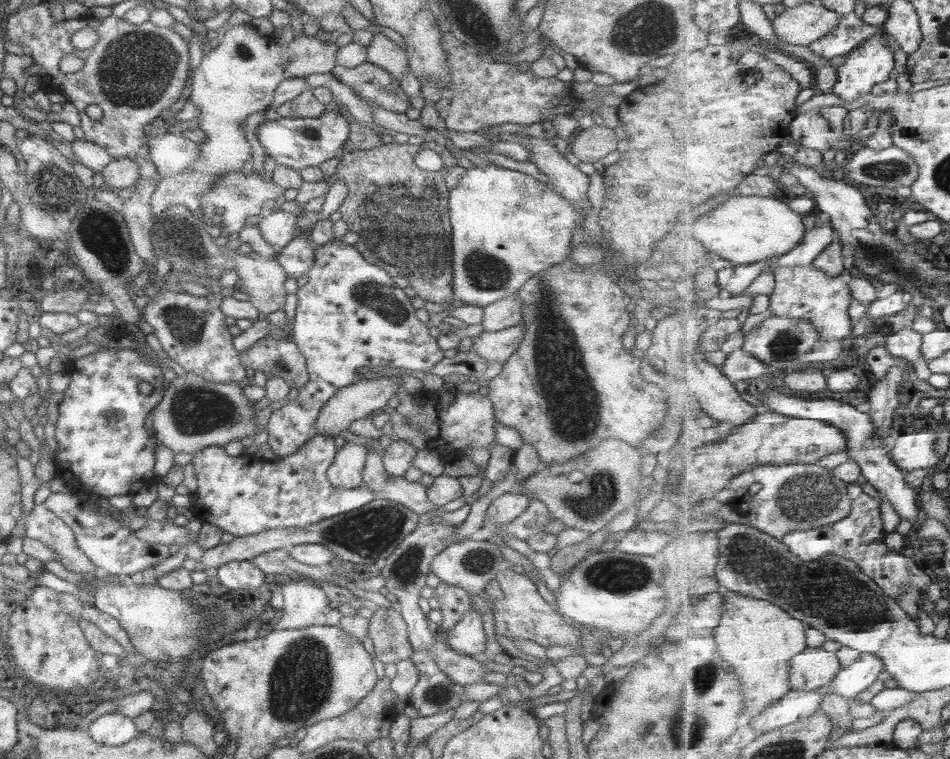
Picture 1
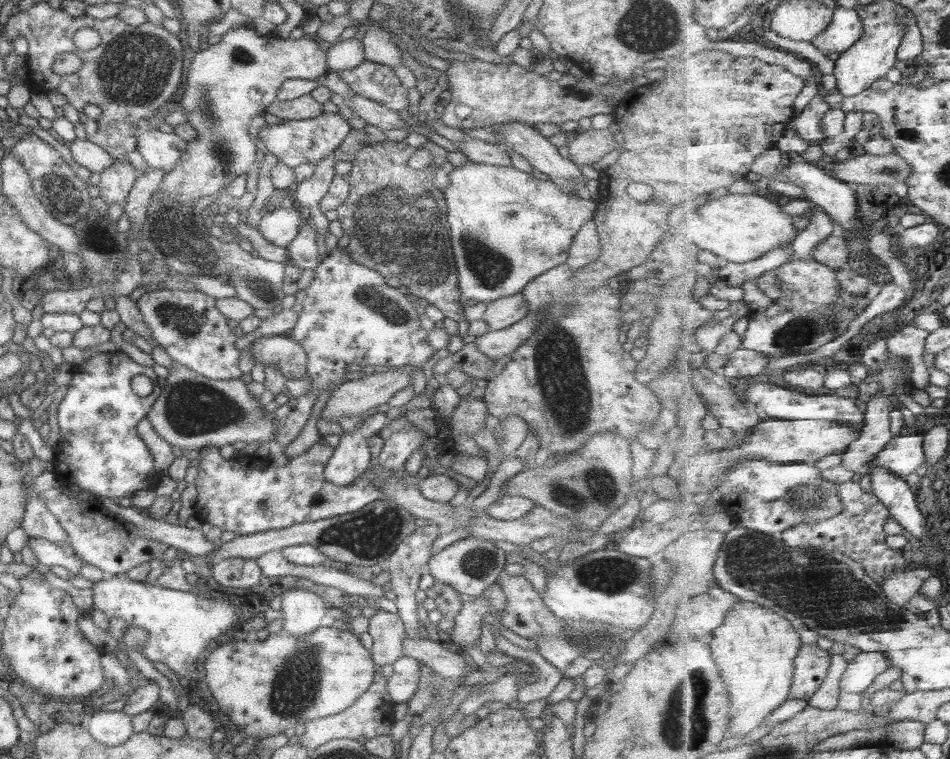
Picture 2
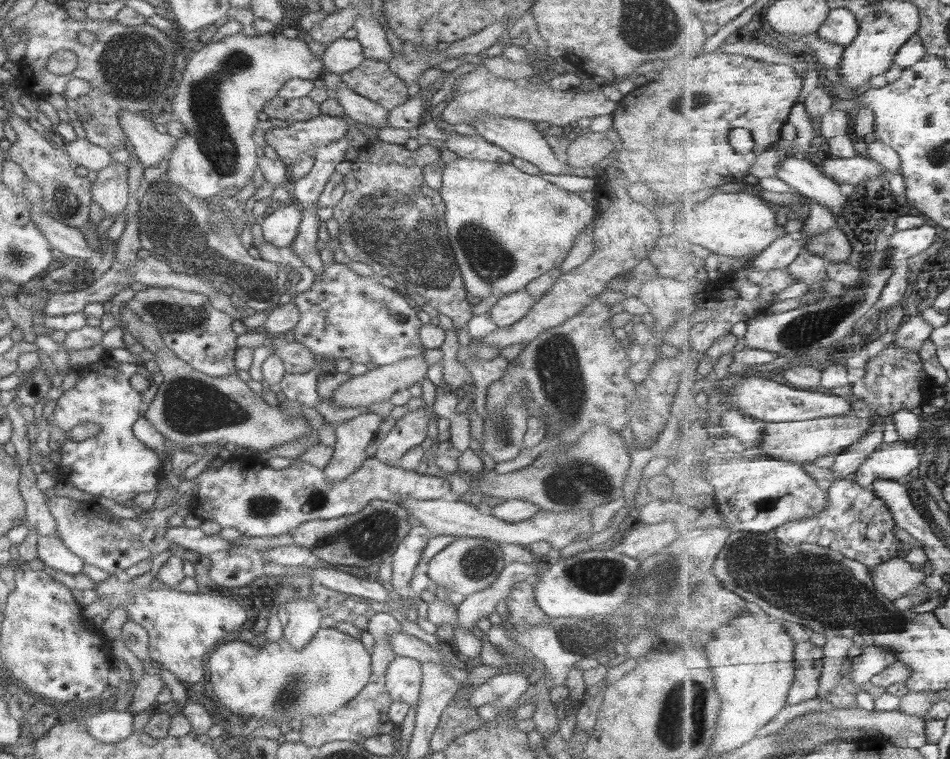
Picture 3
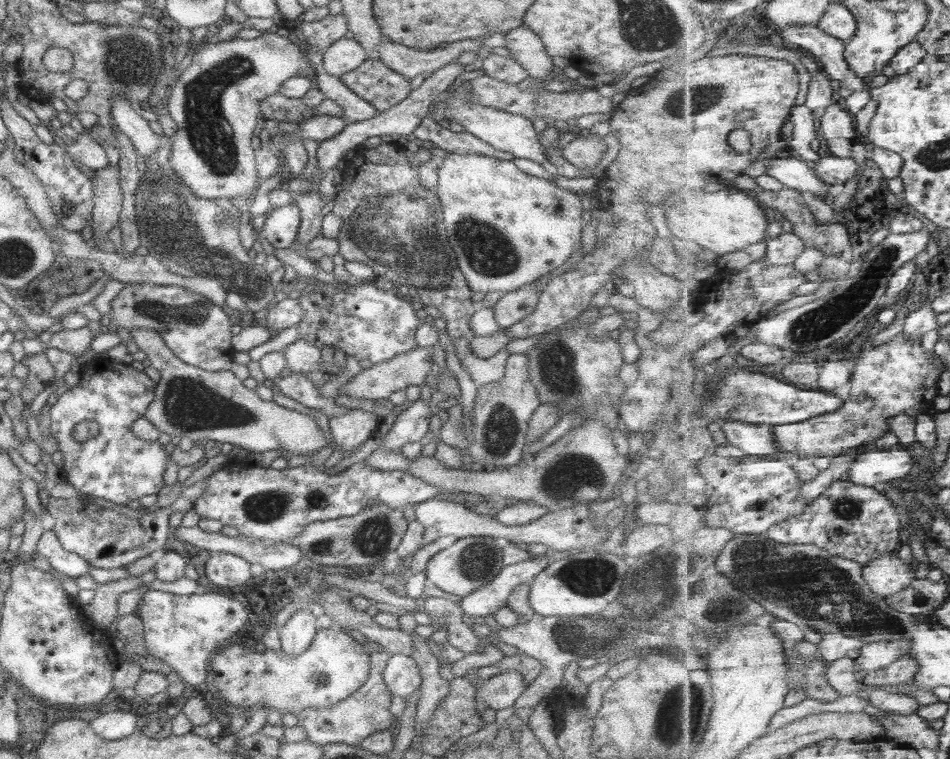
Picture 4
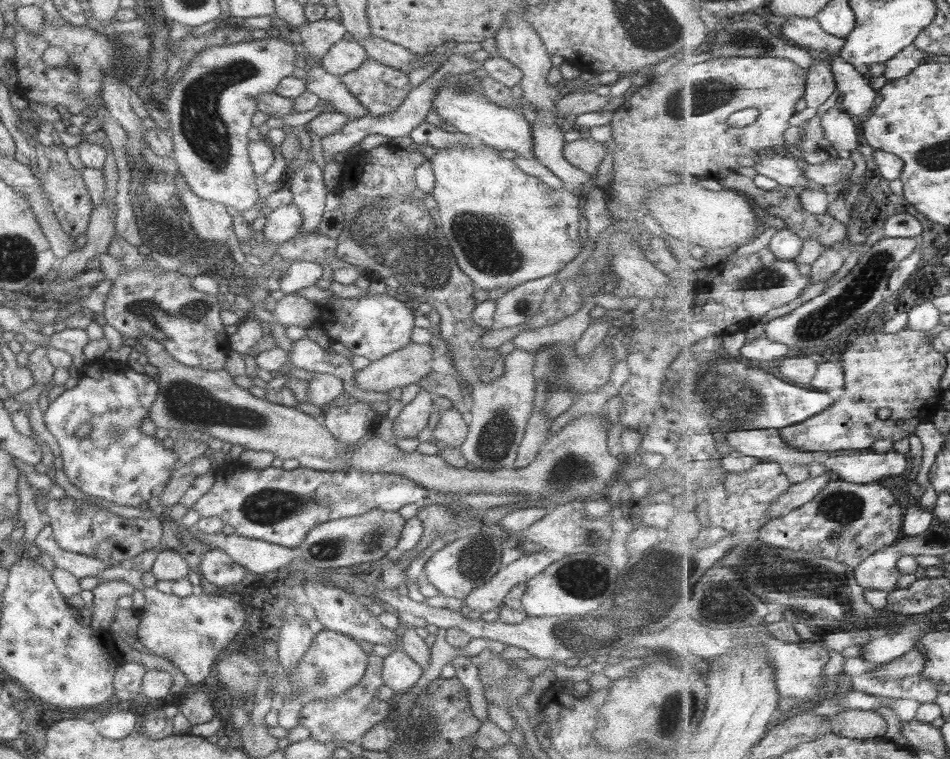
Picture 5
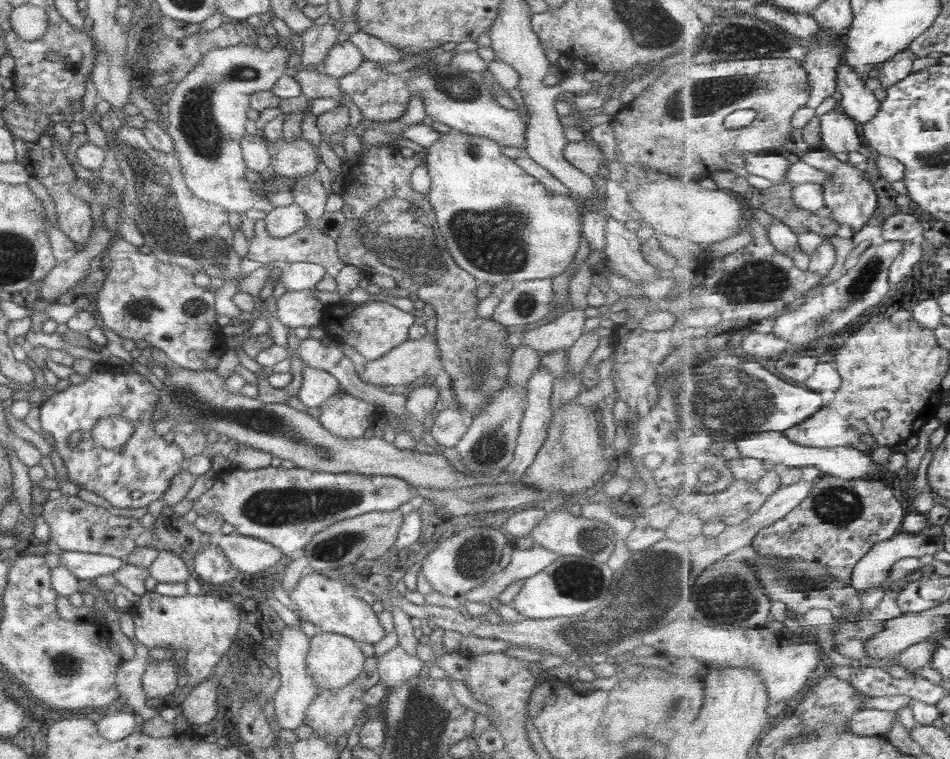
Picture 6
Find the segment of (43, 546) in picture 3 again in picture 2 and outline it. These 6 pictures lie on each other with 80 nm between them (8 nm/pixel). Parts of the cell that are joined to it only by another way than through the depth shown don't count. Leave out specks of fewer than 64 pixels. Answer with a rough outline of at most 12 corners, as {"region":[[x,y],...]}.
{"region":[[28,538],[37,563],[63,566],[73,575],[82,563],[69,548]]}

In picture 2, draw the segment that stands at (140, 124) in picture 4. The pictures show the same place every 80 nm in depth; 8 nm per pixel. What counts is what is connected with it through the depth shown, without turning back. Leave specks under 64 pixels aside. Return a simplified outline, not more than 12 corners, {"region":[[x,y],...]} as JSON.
{"region":[[136,126],[136,150],[149,169],[165,174],[186,142],[175,133]]}

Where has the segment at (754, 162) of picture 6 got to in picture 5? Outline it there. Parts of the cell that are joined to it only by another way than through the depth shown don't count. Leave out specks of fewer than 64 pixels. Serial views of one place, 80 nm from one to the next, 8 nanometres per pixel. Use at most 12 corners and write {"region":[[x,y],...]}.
{"region":[[772,154],[753,165],[783,186],[815,185],[799,160]]}

